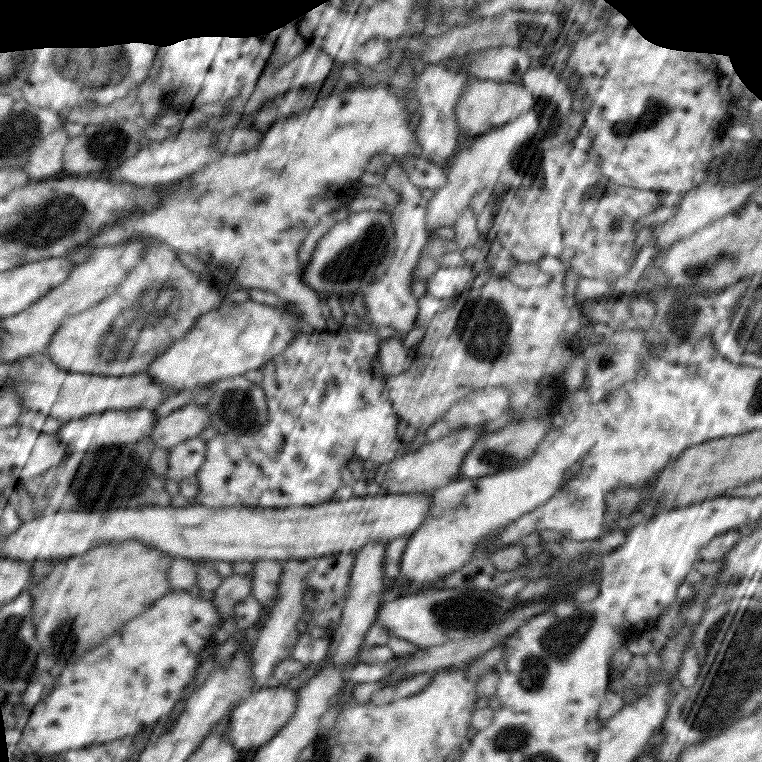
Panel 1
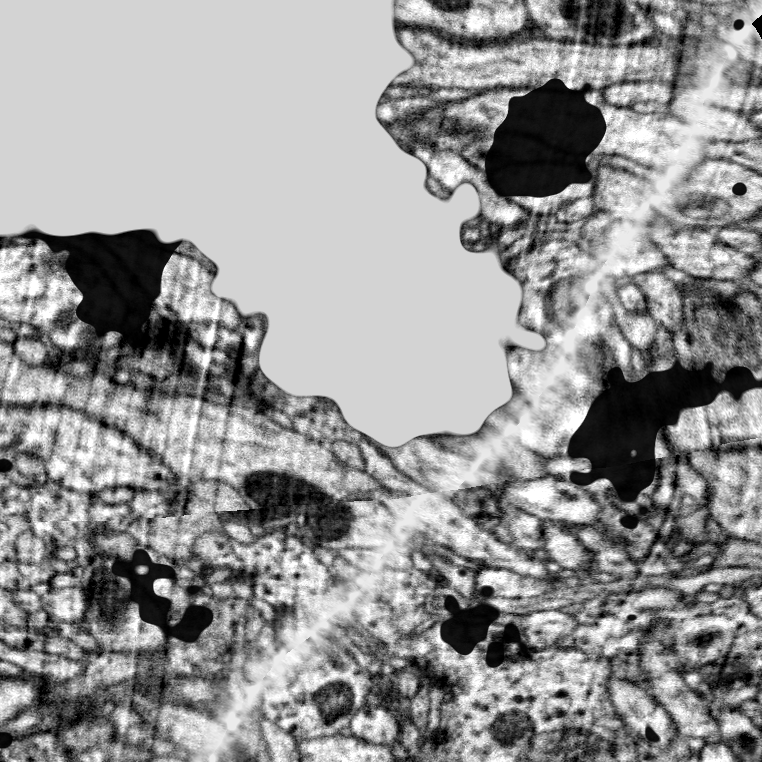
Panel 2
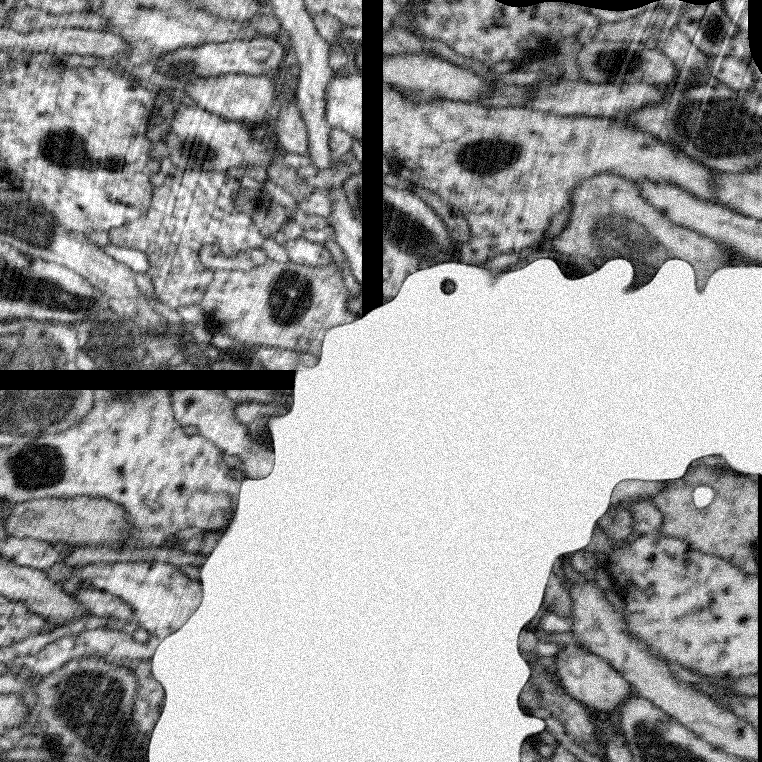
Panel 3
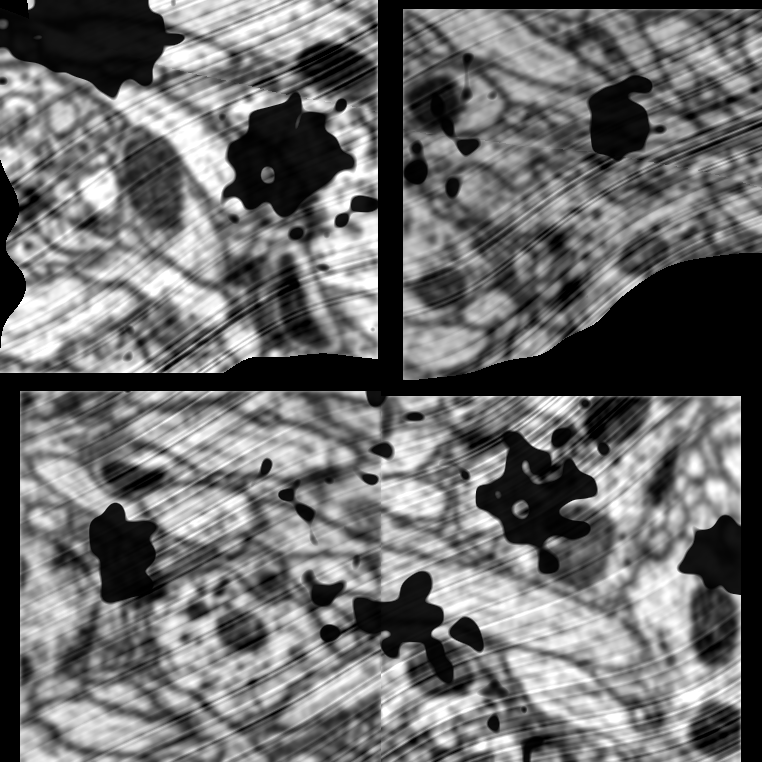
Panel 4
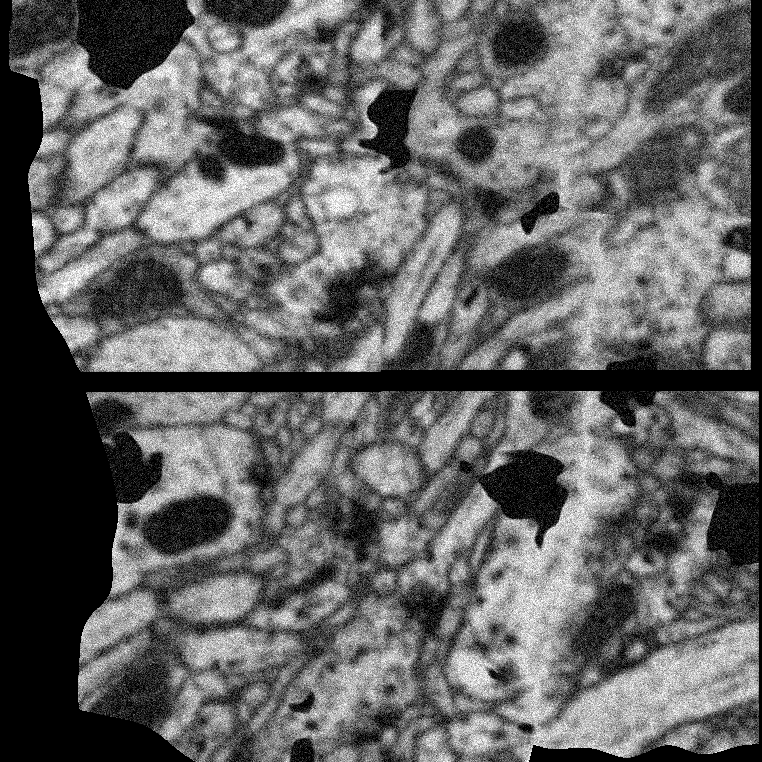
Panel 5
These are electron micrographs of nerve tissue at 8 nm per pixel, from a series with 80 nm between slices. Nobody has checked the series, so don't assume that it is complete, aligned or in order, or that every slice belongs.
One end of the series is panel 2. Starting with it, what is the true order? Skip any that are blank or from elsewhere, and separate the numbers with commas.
2, 4, 1, 3, 5

